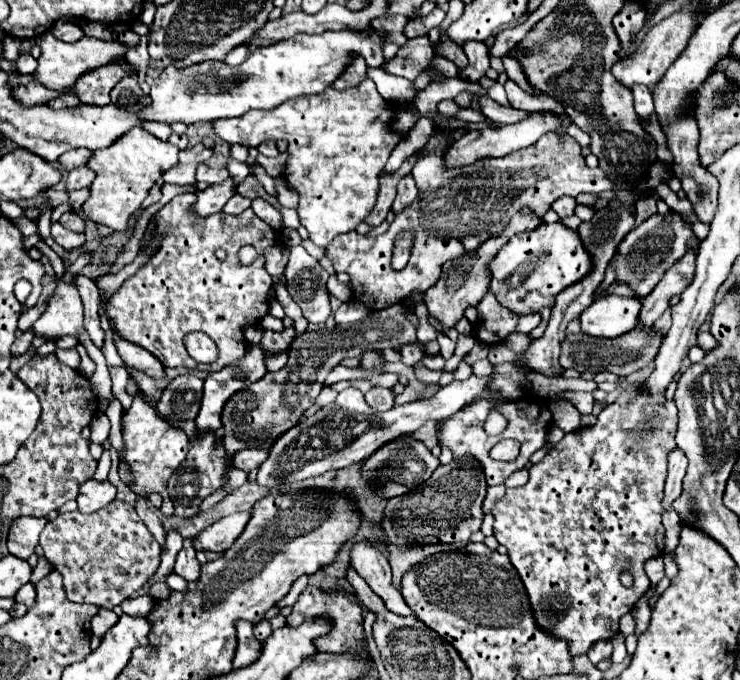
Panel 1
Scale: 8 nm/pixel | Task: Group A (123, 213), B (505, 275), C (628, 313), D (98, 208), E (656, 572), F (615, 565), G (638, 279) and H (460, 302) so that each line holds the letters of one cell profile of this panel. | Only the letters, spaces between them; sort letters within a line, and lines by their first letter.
A D
B
C
E
F
G
H

